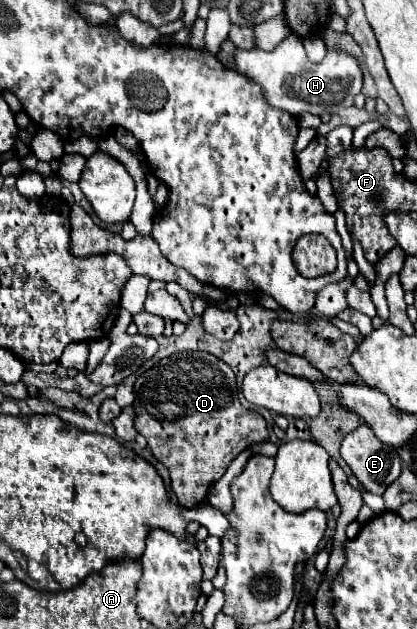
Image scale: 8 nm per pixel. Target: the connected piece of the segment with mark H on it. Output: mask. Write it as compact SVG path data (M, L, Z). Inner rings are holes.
M291 33L283 39L283 43L277 46L275 51L259 51L259 49L235 49L235 61L237 71L257 83L265 89L265 95L269 103L277 109L285 109L291 115L301 113L335 113L341 107L351 107L353 97L361 93L363 87L363 71L361 65L353 55L347 51L341 51L339 47L327 47L327 55L321 63L313 65L306 55L306 51L300 37ZM243 67L243 69L241 69Z

